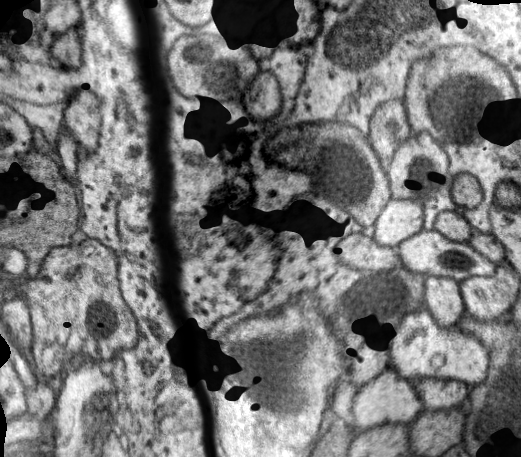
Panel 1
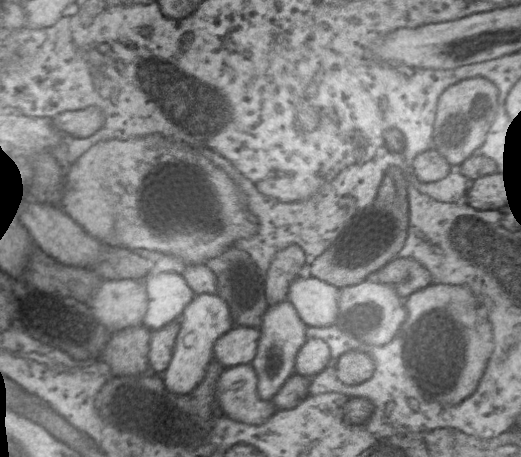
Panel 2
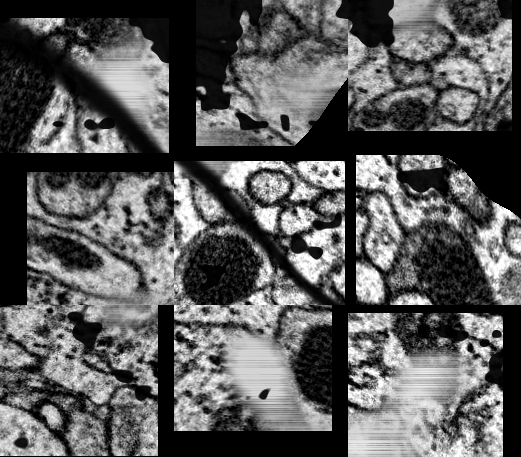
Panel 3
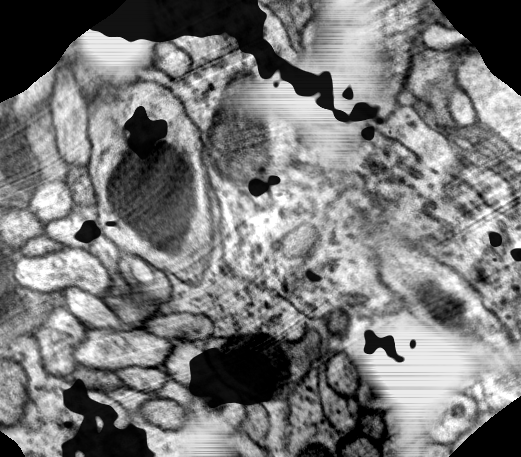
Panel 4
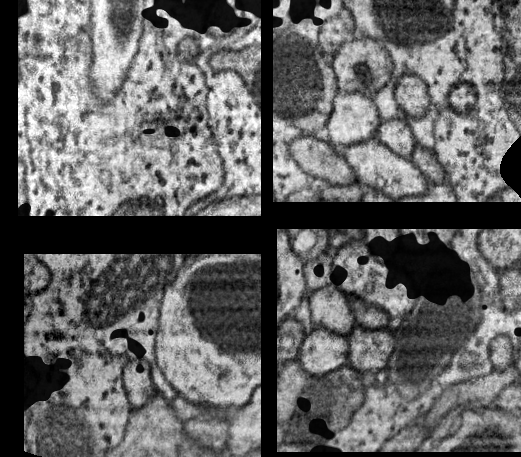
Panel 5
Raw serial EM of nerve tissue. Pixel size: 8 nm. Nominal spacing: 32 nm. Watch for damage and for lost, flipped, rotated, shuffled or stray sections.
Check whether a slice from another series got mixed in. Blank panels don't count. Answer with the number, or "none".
none

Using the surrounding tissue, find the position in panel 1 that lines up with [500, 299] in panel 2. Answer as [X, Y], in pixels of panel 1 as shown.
[429, 30]

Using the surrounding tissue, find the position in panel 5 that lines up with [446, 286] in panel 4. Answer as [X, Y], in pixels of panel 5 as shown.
[107, 7]

